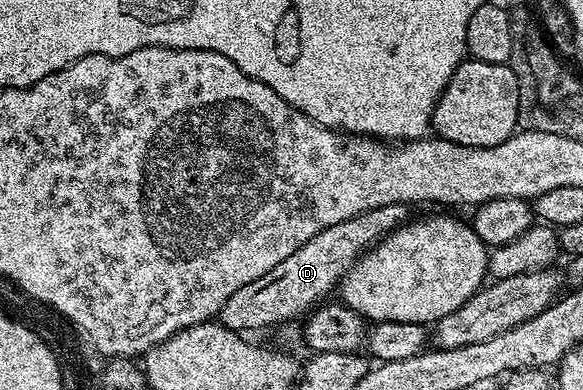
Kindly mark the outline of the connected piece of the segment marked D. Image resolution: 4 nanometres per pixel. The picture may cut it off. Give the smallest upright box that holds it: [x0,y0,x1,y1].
[216,204,408,334]

